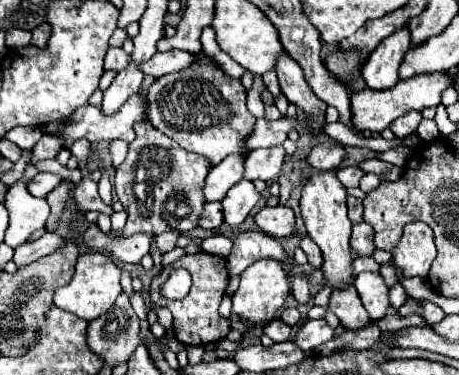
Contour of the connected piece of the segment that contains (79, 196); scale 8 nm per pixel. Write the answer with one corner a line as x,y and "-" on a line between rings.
84,175
82,181
76,185
76,189
74,189
74,207
80,213
101,211
111,215
114,212
113,209
108,209
104,205
104,201
100,199
100,195
98,195
98,183
90,175

